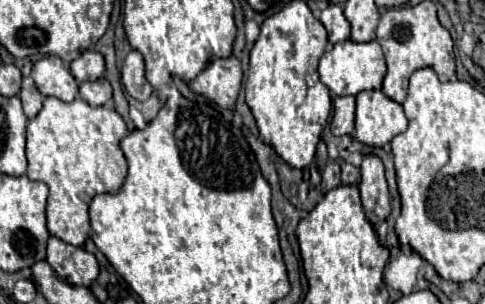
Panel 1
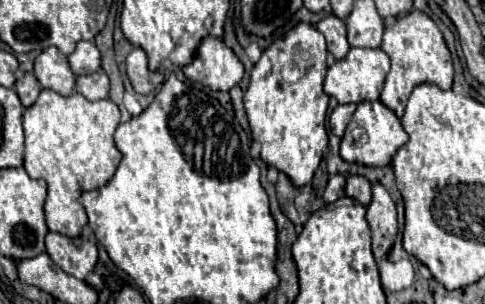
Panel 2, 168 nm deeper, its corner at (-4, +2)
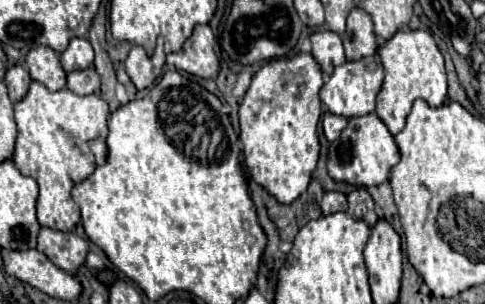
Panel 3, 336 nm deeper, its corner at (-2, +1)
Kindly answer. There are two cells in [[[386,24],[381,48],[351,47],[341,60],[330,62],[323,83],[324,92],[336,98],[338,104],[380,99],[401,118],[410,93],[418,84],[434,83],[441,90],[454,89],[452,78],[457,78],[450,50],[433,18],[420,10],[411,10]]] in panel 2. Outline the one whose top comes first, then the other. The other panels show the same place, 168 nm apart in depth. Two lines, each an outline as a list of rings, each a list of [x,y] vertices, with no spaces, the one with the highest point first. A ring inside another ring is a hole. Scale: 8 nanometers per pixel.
[[[411,10],[406,14],[392,20],[394,24],[386,24],[383,32],[381,50],[389,56],[391,67],[386,75],[384,87],[380,93],[380,100],[390,110],[401,118],[405,112],[406,103],[410,93],[418,84],[423,82],[434,83],[441,90],[454,89],[452,78],[457,78],[455,73],[455,65],[452,63],[450,50],[446,46],[446,40],[440,32],[439,26],[433,18],[428,17],[420,10]]]
[[[351,47],[344,58],[330,62],[323,83],[324,92],[336,98],[338,104],[357,105],[363,101],[378,100],[390,67],[390,58],[381,48]]]

